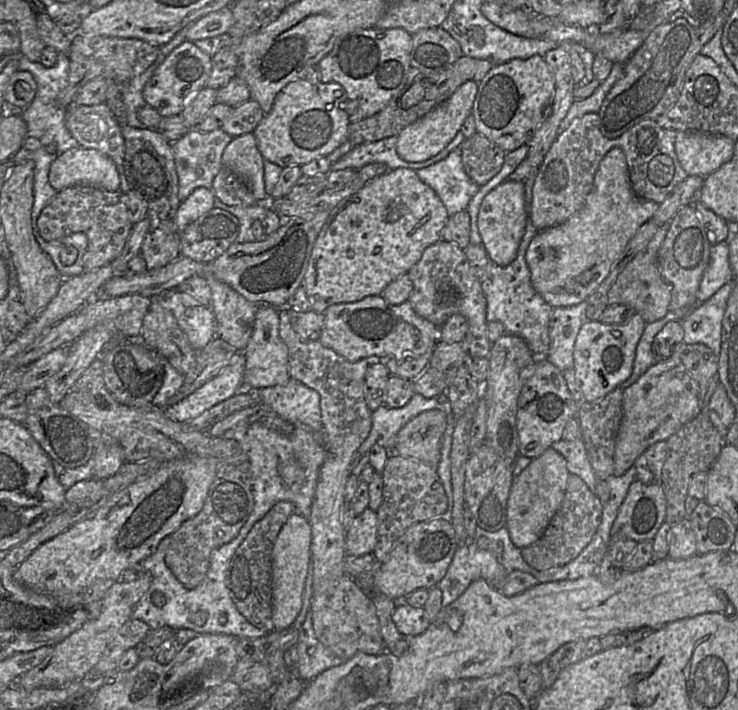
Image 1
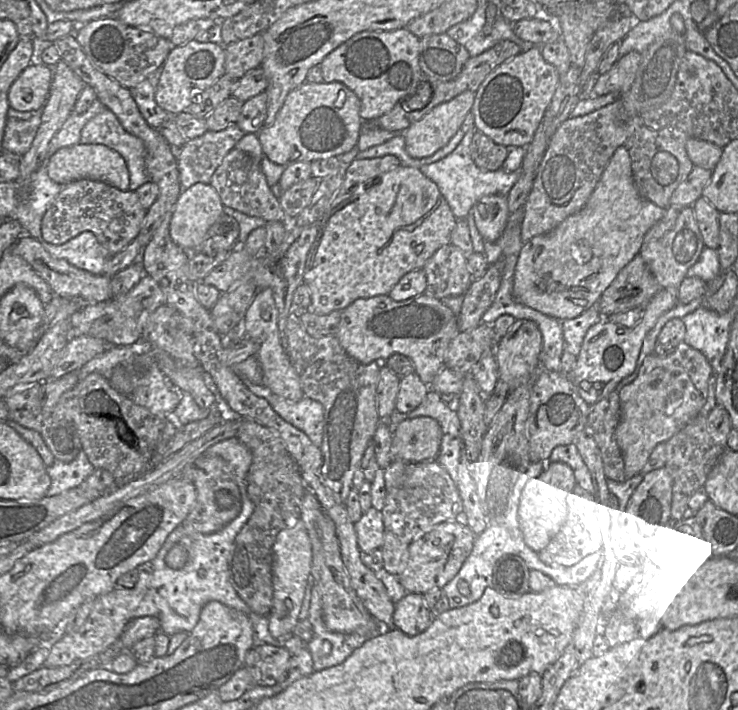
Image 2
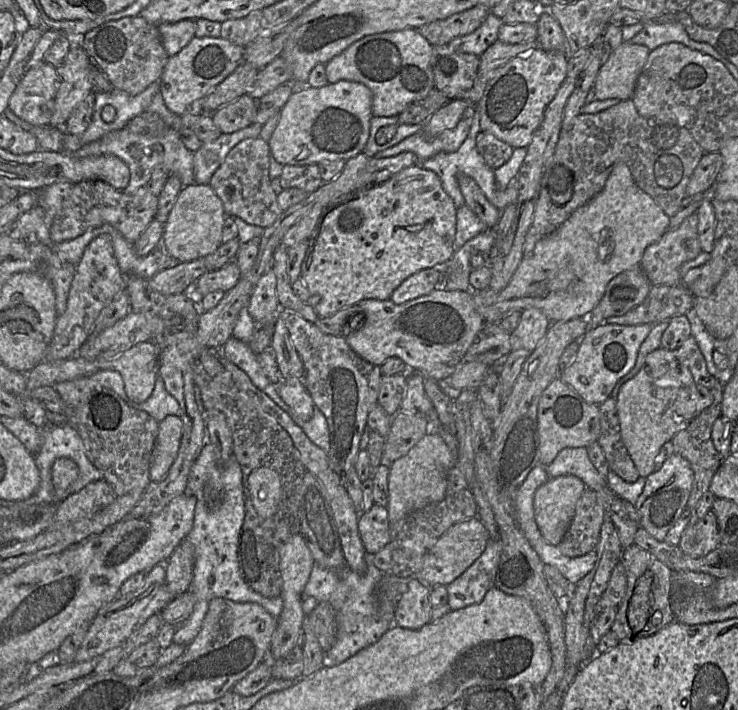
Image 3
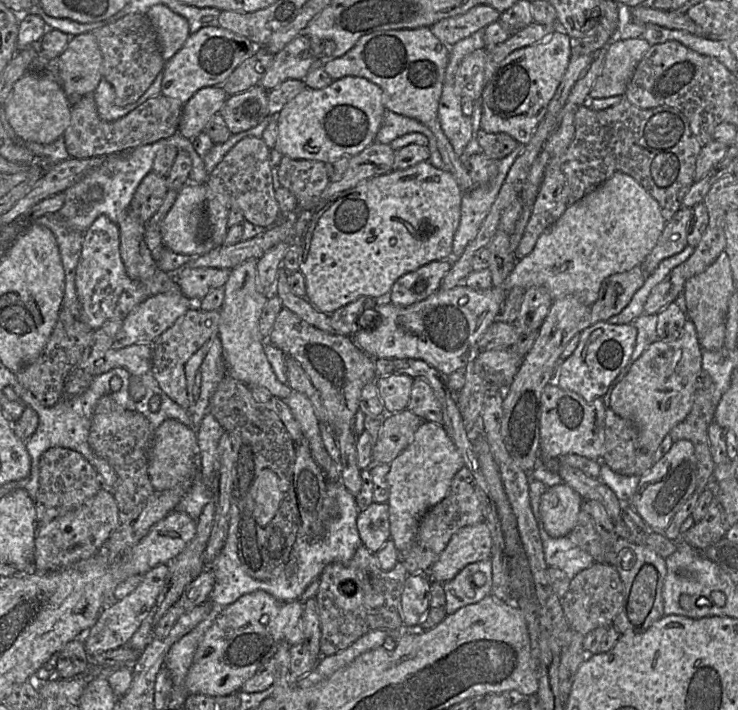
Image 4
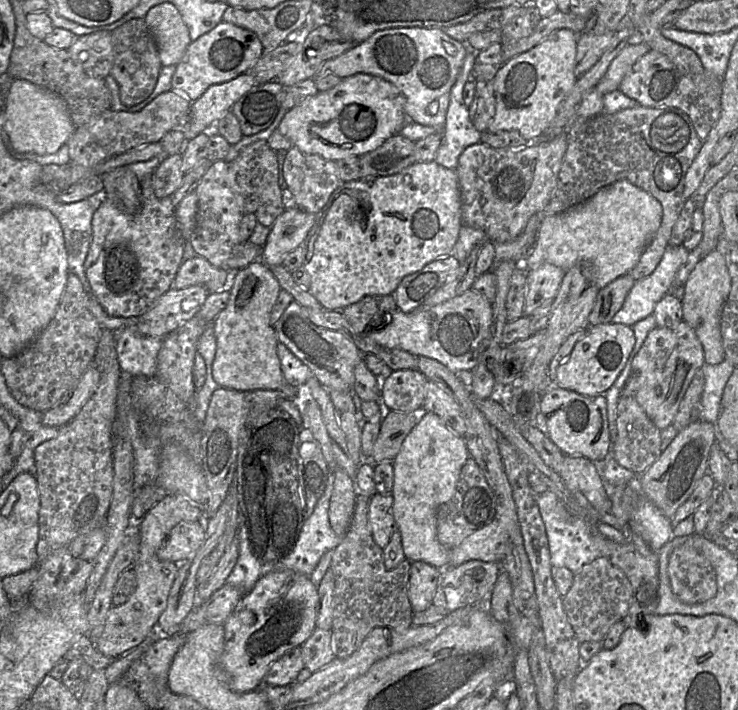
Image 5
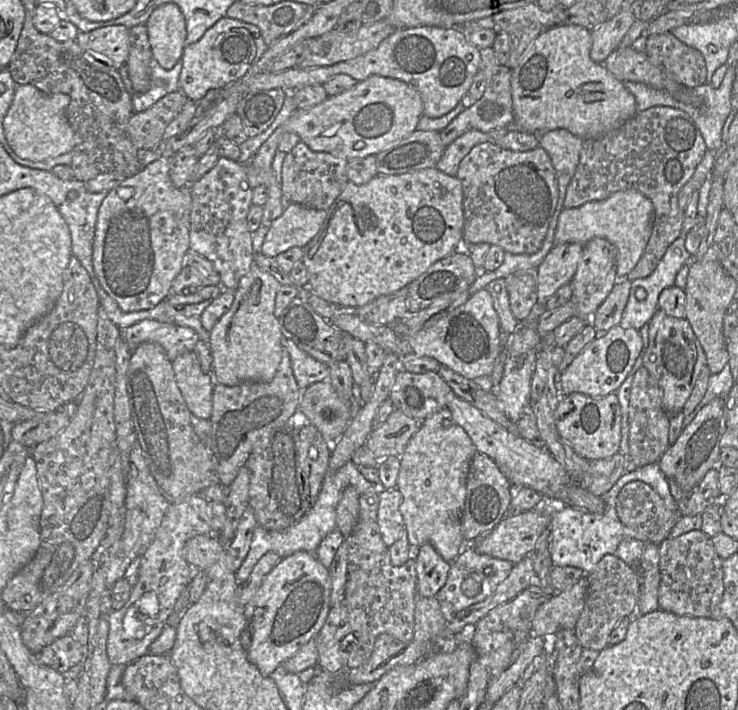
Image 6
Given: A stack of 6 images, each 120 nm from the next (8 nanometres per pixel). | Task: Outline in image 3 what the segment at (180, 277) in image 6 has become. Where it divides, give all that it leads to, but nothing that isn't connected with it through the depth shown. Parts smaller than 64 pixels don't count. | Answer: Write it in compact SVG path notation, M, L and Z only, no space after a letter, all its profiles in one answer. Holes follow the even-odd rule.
M232 260L221 268L207 271L201 275L190 292L197 294L198 299L215 290L226 292L236 285L240 277L239 266L235 260Z

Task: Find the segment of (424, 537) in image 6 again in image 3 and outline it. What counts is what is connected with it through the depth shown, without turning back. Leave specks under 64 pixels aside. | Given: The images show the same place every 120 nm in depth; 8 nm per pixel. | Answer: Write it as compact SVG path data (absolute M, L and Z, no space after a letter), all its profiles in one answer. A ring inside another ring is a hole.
M428 432L409 452L391 463L388 476L388 519L395 523L413 511L444 499L448 471L457 465L457 448L453 452L437 432Z

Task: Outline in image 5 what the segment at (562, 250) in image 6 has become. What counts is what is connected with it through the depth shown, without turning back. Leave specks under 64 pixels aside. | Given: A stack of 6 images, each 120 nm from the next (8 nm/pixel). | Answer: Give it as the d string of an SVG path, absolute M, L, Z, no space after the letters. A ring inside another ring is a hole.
M549 263L527 271L524 316L531 317L536 309L552 304L565 273L561 268Z

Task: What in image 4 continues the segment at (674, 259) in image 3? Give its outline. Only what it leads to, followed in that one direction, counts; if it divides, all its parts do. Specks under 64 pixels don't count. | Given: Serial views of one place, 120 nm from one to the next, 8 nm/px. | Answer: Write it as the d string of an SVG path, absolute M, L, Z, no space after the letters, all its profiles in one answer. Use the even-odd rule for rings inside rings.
M681 206L672 219L666 223L656 245L640 265L646 276L651 274L661 261L685 249L693 220L693 208Z

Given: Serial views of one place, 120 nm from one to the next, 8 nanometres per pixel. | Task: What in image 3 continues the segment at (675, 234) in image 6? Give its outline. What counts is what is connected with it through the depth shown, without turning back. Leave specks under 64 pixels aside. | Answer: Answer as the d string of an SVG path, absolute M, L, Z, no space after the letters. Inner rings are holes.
M632 99L621 100L598 113L578 114L568 124L567 129L561 129L554 153L544 169L533 220L523 245L523 255L531 255L538 240L555 231L572 212L597 195L619 162L629 167L637 186L647 193L667 216L672 217L686 197L687 184L704 153L691 133L679 125L676 118L645 118L639 114Z

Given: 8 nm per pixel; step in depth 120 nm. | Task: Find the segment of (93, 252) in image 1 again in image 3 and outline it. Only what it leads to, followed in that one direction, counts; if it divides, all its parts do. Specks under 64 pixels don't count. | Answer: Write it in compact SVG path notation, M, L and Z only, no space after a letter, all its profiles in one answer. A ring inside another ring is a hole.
M89 179L75 183L65 196L50 227L53 243L71 240L90 228L109 224L115 227L130 243L134 243L146 227L155 219L158 196L147 185L127 194L100 179Z

